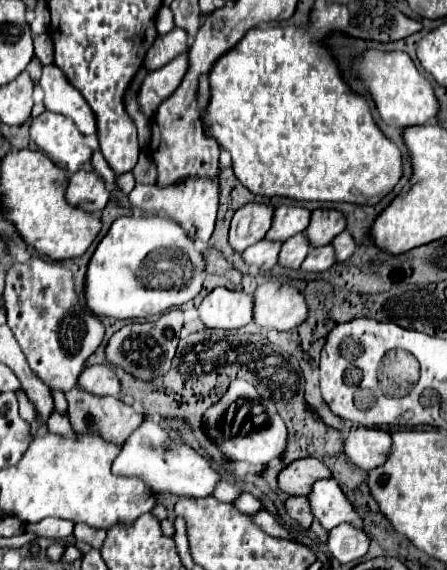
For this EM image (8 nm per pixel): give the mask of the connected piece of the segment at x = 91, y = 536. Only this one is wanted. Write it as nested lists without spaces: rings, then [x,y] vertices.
[[[75,525],[75,531],[73,531],[73,535],[75,535],[75,539],[77,541],[85,541],[85,543],[89,543],[93,549],[101,549],[103,547],[103,543],[105,543],[105,531],[97,531],[97,529],[93,529],[93,527],[89,527],[89,525]]]

